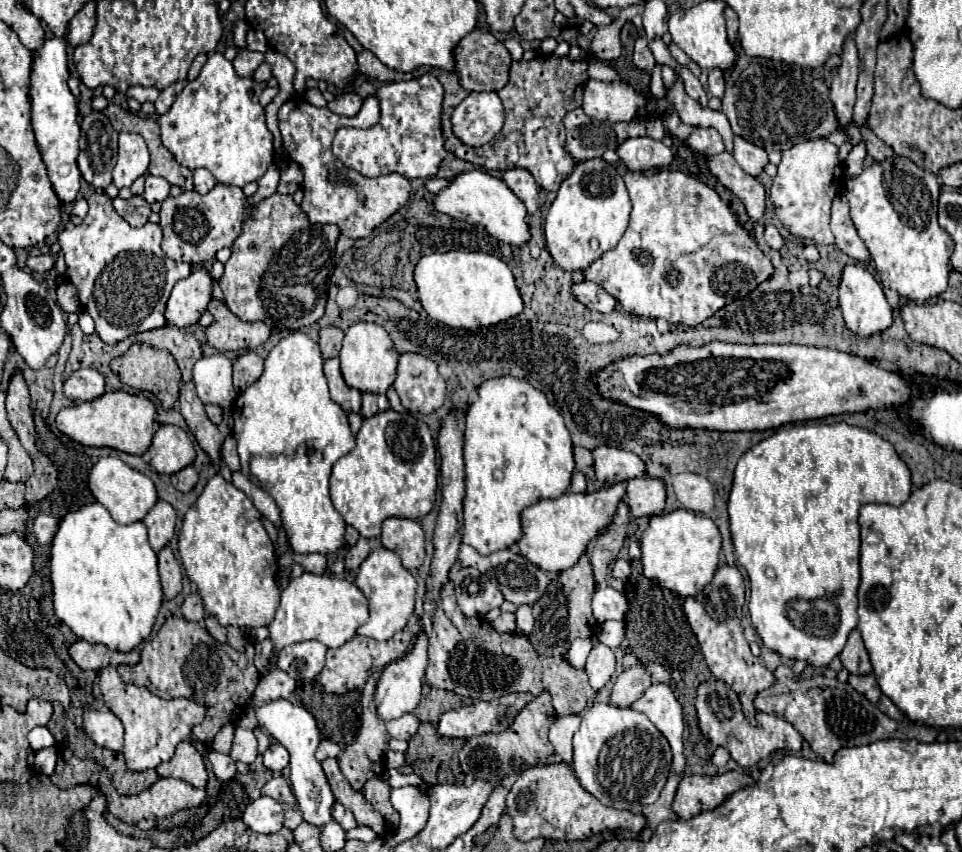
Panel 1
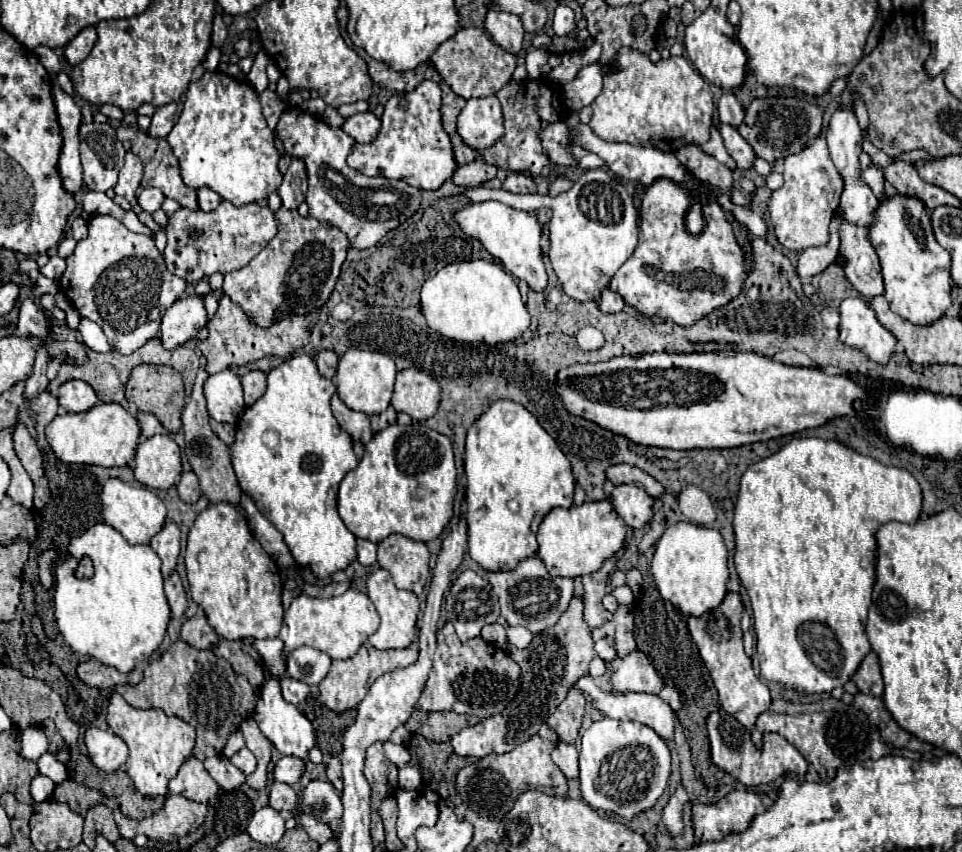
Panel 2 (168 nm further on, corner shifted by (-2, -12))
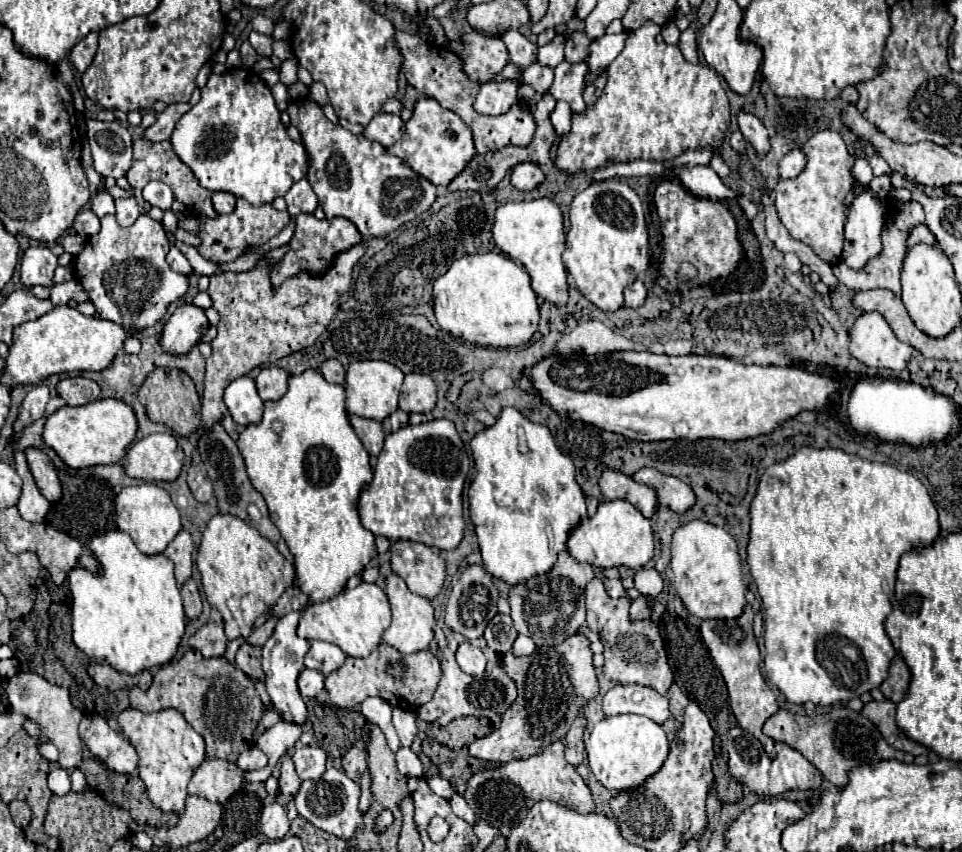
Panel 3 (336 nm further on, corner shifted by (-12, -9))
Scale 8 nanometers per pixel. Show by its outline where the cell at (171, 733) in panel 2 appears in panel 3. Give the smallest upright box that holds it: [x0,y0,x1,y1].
[118,707,206,815]

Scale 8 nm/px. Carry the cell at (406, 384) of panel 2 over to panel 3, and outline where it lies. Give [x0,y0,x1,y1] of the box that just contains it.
[400,373,436,413]

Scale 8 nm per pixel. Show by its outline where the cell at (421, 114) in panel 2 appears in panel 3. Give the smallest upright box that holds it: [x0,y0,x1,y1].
[386,97,476,185]

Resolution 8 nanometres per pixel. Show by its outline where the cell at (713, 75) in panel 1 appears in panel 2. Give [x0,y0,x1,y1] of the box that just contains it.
[718,92,744,128]

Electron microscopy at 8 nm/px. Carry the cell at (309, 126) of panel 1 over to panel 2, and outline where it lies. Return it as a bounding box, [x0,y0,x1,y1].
[276,106,422,248]

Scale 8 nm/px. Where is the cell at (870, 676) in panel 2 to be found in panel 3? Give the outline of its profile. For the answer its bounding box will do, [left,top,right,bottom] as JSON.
[880,655,910,703]

